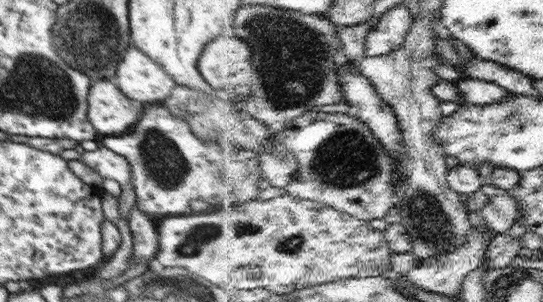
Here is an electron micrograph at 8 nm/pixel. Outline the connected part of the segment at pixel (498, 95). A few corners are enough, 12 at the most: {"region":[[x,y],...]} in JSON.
{"region":[[476,78],[457,81],[466,102],[488,105],[513,92]]}

